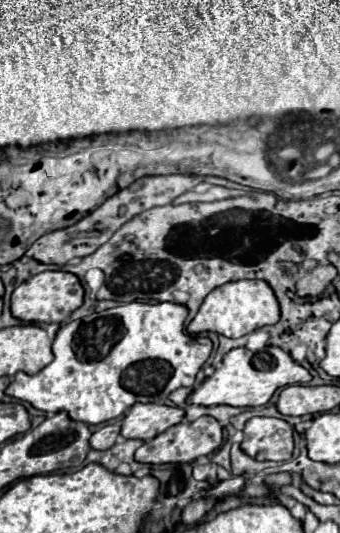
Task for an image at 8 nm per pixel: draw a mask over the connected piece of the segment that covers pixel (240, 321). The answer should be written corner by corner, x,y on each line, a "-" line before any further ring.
235,280
227,282
205,298
201,304
197,316
189,322
187,332
189,334
201,334
201,332
215,332
223,334
227,338
241,338
257,328
277,324
281,318
279,314
279,302
271,290
271,286
265,280

